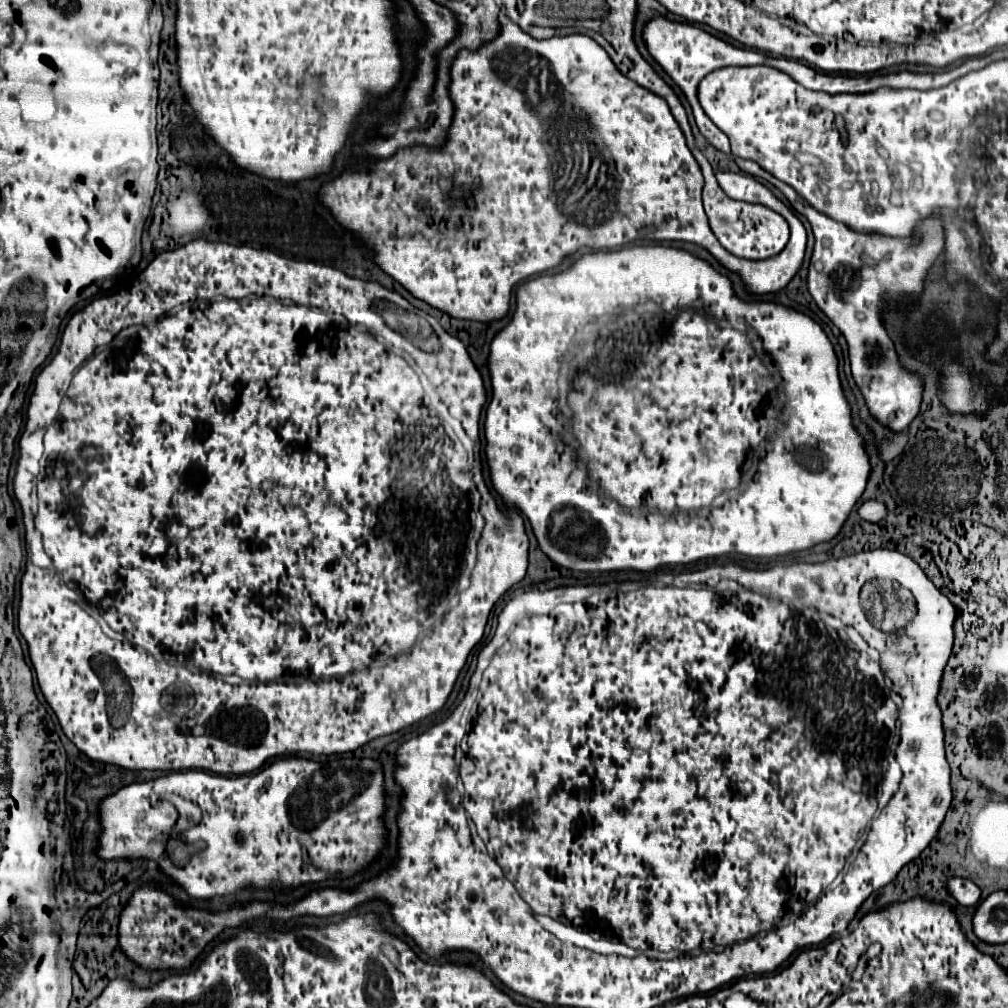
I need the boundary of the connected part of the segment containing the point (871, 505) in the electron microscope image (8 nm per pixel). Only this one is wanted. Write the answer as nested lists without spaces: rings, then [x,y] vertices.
[[[865,501],[865,503],[859,507],[857,513],[859,513],[861,519],[865,519],[865,521],[869,521],[869,523],[879,523],[879,521],[885,517],[887,509],[885,509],[885,505],[883,505],[881,501]]]

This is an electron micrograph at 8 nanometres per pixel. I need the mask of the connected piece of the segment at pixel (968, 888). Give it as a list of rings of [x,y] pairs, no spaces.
[[[953,877],[947,881],[947,893],[959,903],[959,905],[977,905],[979,897],[981,897],[981,891],[979,887],[969,881],[969,879],[961,879],[961,877]]]

